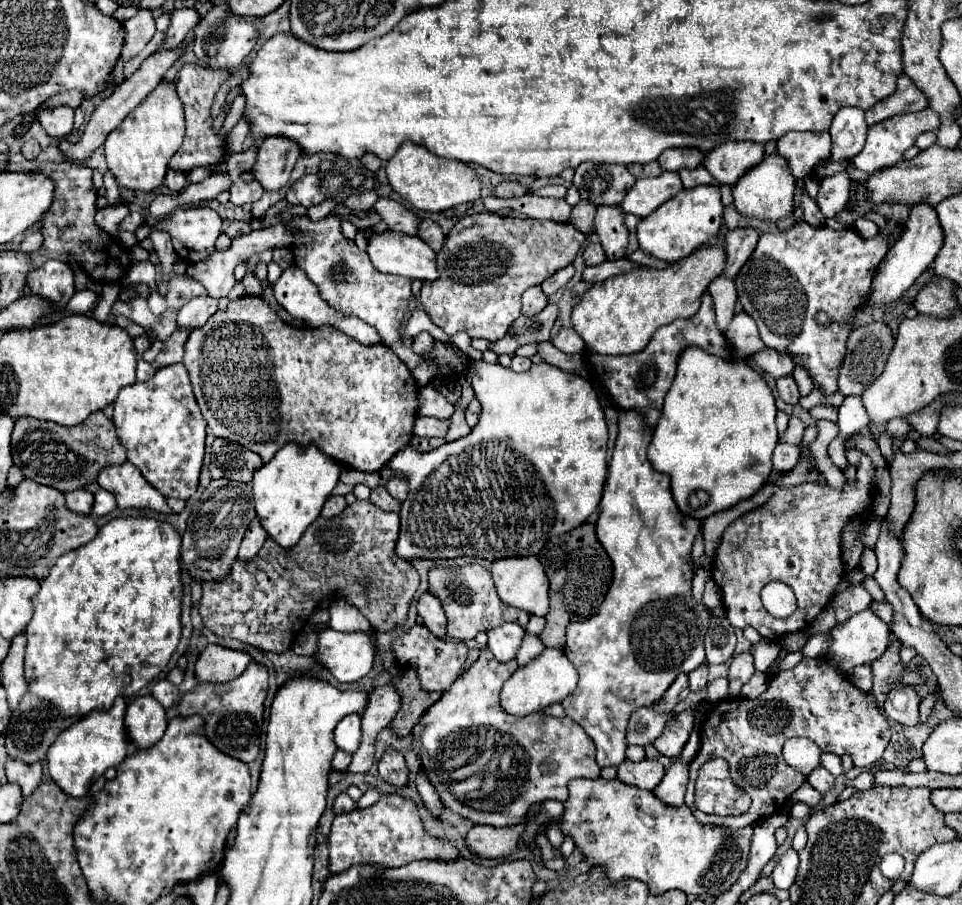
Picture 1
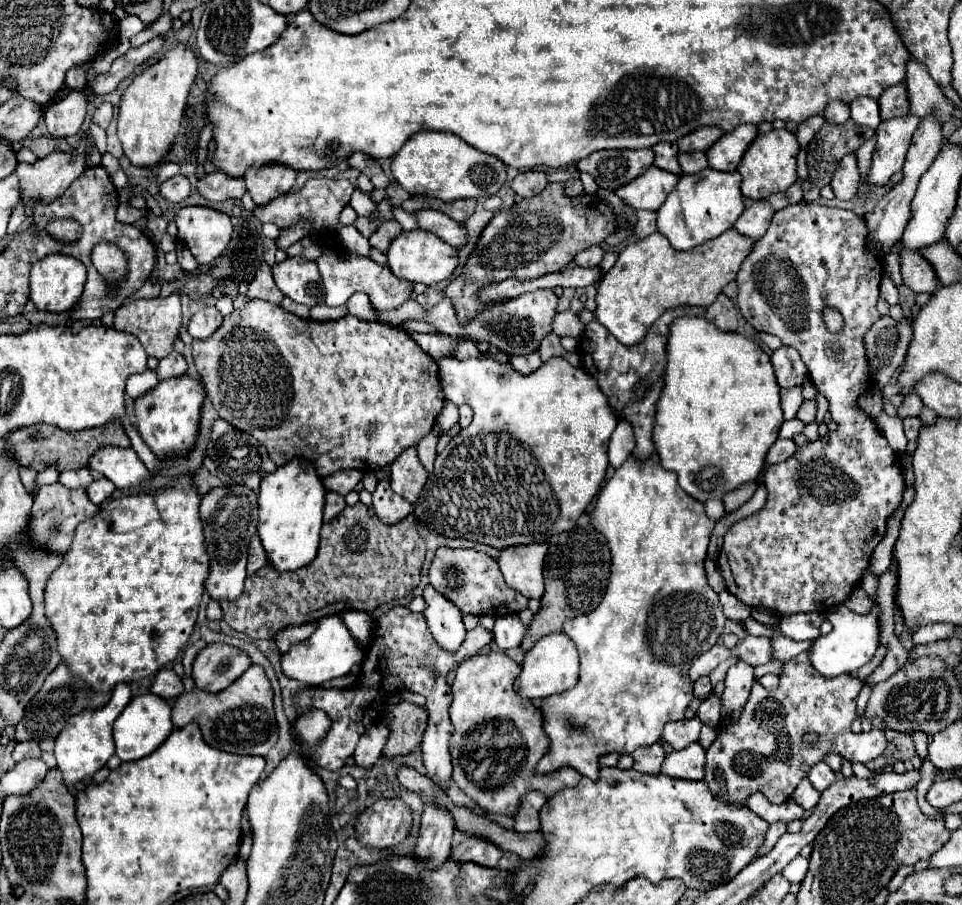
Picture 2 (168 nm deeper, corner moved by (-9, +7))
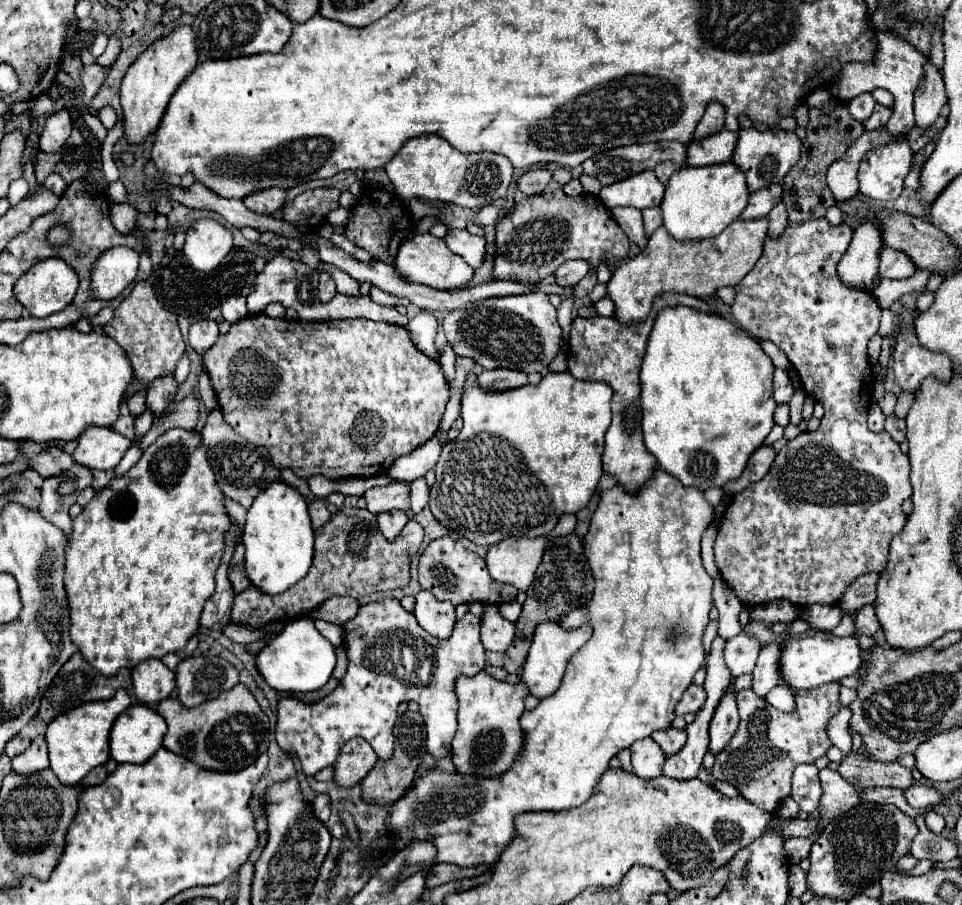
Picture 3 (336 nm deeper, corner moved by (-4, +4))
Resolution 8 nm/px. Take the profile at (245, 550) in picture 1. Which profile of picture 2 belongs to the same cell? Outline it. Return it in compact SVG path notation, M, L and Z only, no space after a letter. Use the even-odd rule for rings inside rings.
M255 535L251 539L251 545L249 545L249 563L247 563L247 573L255 573L257 569L261 569L263 565L267 563L267 555L263 551L263 545L259 543L259 535Z

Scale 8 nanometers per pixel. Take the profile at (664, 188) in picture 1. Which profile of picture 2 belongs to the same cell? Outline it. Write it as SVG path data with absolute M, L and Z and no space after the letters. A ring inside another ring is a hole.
M651 165L643 175L639 175L639 179L633 179L615 193L625 199L633 209L657 211L667 199L667 193L675 189L677 181L679 175L671 175L669 171Z

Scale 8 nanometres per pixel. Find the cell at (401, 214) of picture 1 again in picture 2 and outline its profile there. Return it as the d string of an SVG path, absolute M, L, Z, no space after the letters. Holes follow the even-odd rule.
M421 209L415 213L415 217L417 217L419 229L427 229L427 231L435 233L437 237L441 237L445 243L449 243L453 247L465 245L465 241L467 241L465 229L461 227L461 223L453 221L445 213L435 211L435 209Z

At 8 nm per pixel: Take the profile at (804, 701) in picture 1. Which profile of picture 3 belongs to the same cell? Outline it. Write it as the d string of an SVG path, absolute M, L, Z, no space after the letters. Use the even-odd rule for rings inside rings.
M836 682L814 690L800 690L794 694L796 712L784 714L776 708L770 708L766 700L758 698L752 690L742 690L736 696L740 714L738 730L732 736L728 748L716 756L712 774L700 770L698 778L702 778L706 784L712 784L714 780L728 782L746 800L758 804L766 812L774 812L780 800L790 796L790 780L794 768L804 762L814 762L832 746L826 734L826 724L840 710L838 692L840 686Z

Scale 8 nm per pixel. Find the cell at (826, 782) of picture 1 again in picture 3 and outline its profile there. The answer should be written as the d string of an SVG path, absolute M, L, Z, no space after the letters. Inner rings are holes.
M800 764L792 776L792 798L798 802L800 810L814 812L822 796L818 768L814 764Z

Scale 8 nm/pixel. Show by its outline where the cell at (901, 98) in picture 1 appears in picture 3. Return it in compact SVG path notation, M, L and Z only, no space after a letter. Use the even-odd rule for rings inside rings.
M876 104L876 108L874 108L872 116L870 116L866 122L862 122L864 130L876 130L876 128L884 126L884 124L890 120L890 114L892 114L892 110L890 110L890 108Z

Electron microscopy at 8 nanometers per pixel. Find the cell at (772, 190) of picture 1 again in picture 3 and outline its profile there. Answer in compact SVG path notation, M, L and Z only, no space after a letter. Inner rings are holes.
M742 128L742 130L738 130L738 142L736 142L736 150L732 154L732 162L746 172L748 190L756 192L770 184L782 182L786 172L798 162L800 148L802 148L802 142L794 132L780 130L780 128L776 128L776 130Z

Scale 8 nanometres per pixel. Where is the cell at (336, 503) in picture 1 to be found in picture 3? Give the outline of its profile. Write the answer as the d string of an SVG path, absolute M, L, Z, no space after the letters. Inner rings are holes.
M314 500L312 504L308 504L308 514L312 518L312 528L324 526L330 520L330 516L332 516L324 500Z

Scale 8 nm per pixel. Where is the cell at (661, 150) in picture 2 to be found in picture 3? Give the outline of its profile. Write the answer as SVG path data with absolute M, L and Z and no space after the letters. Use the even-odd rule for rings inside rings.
M660 162L660 164L654 168L654 172L656 172L656 176L658 176L658 180L660 180L662 184L668 184L672 172L676 172L678 168L682 168L682 166L678 166L676 162Z

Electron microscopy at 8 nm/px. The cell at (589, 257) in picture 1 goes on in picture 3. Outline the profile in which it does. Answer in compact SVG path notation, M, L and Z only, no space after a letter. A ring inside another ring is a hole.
M568 260L556 270L556 284L562 288L574 288L588 272L590 266L584 260Z

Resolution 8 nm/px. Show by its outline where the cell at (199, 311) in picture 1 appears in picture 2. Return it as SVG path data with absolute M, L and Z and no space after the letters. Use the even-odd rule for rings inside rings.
M203 307L199 309L191 321L189 321L189 335L195 339L207 339L215 333L215 329L221 325L223 315L217 311L217 307Z

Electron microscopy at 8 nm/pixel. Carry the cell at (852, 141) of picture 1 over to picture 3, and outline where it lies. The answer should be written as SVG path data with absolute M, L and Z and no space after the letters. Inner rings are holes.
M872 94L856 96L856 98L850 100L850 104L848 104L852 118L856 118L858 122L864 122L866 118L870 118L874 106L876 106L876 102L874 102L874 96L872 96Z

